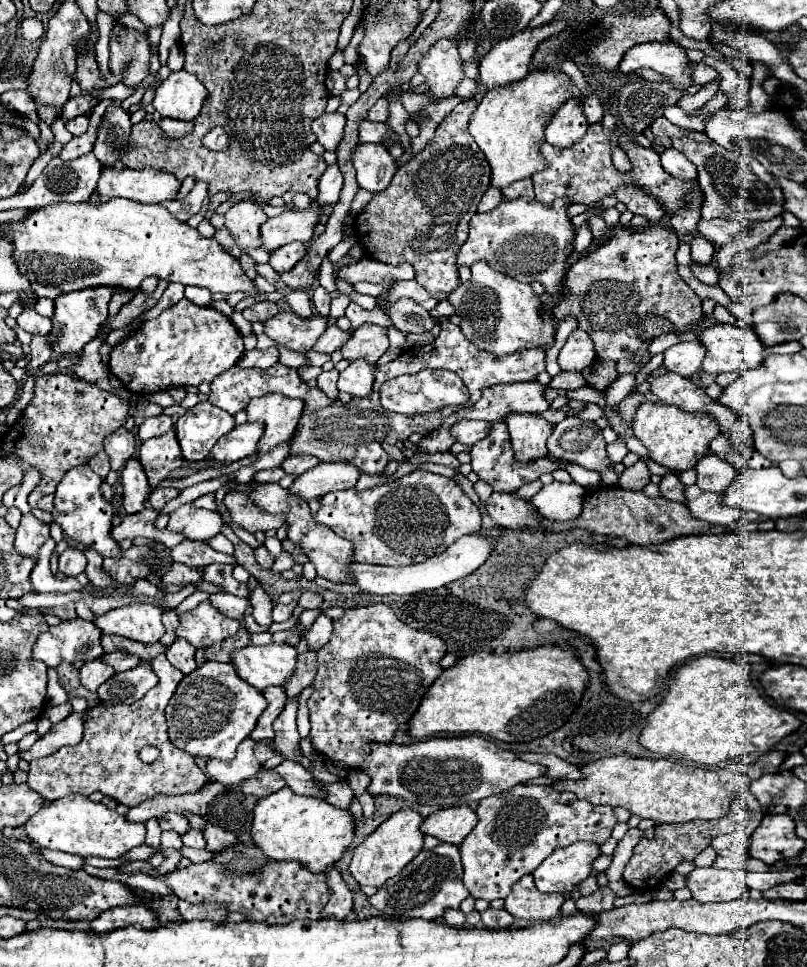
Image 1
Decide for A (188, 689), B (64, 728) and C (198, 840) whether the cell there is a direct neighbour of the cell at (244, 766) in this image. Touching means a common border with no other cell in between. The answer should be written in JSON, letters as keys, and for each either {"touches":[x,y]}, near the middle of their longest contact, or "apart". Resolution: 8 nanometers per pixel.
{"A":{"touches":[234,755]},"B":"apart","C":"apart"}

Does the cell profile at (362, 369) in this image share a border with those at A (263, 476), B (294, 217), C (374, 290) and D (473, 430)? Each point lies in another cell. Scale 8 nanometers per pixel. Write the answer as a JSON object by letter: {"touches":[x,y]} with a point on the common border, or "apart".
{"A":"apart","B":"apart","C":"apart","D":"apart"}

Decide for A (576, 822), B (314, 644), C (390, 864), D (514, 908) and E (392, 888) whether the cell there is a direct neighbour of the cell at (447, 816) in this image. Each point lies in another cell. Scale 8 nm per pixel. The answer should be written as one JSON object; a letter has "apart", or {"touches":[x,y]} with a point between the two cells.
{"A":{"touches":[472,829]},"B":"apart","C":{"touches":[420,827]},"D":"apart","E":{"touches":[450,843]}}

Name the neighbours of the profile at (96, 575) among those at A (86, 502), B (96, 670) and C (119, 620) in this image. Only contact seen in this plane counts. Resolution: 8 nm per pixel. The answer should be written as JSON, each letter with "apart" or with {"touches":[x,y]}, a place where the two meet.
{"A":{"touches":[95,551]},"B":"apart","C":"apart"}

